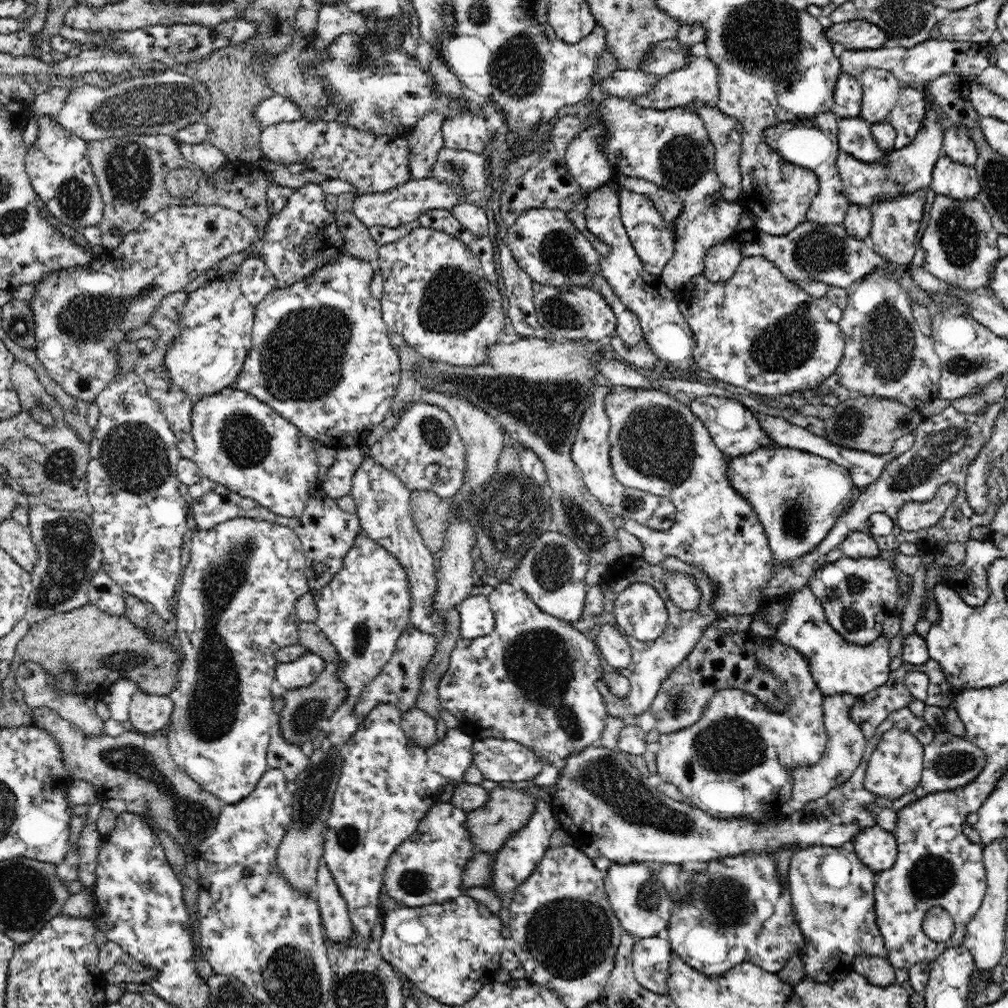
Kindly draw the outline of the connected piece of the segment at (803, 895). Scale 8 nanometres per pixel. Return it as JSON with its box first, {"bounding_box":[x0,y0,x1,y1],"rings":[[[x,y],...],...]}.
{"bounding_box":[788,845,887,983],"rings":[[[824,845],[798,848],[792,855],[788,877],[792,911],[794,911],[800,930],[806,937],[806,946],[804,946],[800,957],[804,963],[806,975],[818,983],[829,983],[846,978],[848,974],[853,972],[853,964],[857,956],[878,956],[887,960],[884,939],[875,919],[874,887],[877,874],[872,873],[866,865],[862,865],[853,851],[850,852],[850,870],[848,870],[848,878],[844,878],[844,886],[842,888],[829,886],[828,882],[824,881],[826,878],[822,876],[822,872],[824,872],[826,860],[830,858],[828,854],[834,854],[836,847],[832,847],[832,852],[828,852],[828,850],[830,848]]]}

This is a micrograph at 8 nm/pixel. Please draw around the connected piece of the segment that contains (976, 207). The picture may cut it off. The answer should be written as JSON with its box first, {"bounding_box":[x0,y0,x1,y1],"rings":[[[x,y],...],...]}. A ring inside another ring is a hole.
{"bounding_box":[920,193,1002,294],"rings":[[[936,193],[932,206],[926,214],[929,216],[928,224],[920,238],[920,248],[926,252],[923,268],[948,286],[956,286],[968,292],[988,294],[990,280],[1002,255],[997,244],[999,232],[993,227],[991,216],[986,212],[980,199],[976,197],[969,201],[959,201]]]}

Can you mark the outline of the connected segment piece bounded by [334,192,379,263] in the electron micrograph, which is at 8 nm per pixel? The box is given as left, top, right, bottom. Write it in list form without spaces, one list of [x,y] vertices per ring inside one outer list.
[[[354,192],[338,194],[334,212],[336,226],[343,234],[344,252],[362,261],[377,263],[379,245],[372,238],[369,228],[353,213]]]

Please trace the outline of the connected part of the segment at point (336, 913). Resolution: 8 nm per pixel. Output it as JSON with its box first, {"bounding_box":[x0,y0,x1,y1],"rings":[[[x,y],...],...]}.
{"bounding_box":[316,862,354,942],"rings":[[[322,862],[316,876],[316,890],[318,890],[318,906],[323,926],[327,930],[327,937],[332,942],[346,942],[354,934],[352,921],[348,914],[348,907],[344,897],[335,883],[328,866]]]}

